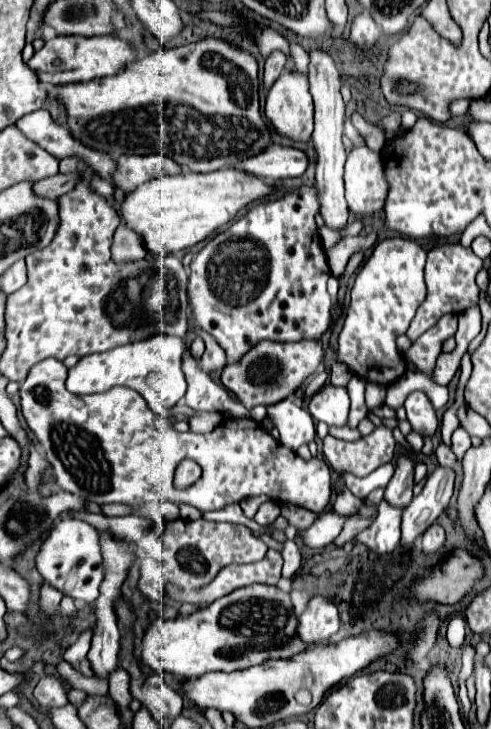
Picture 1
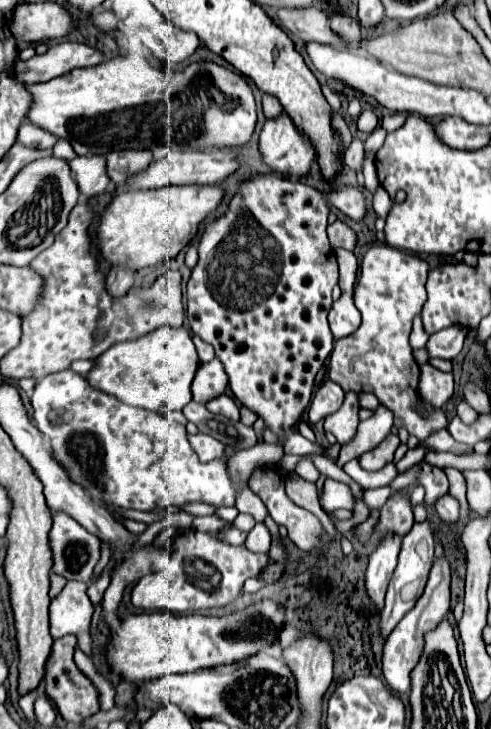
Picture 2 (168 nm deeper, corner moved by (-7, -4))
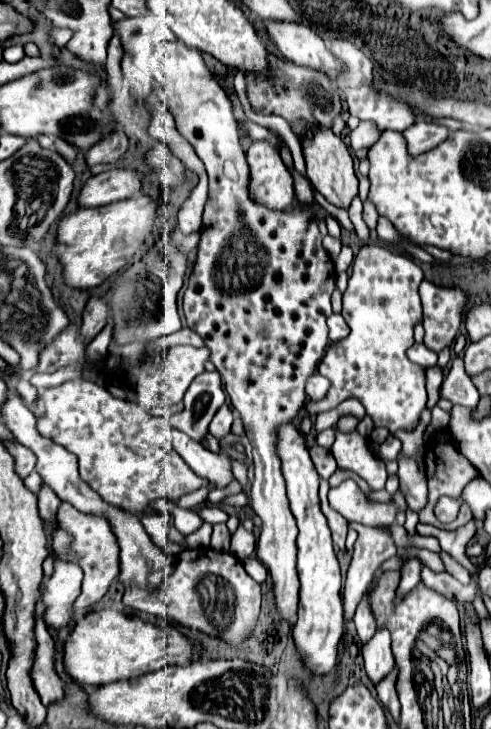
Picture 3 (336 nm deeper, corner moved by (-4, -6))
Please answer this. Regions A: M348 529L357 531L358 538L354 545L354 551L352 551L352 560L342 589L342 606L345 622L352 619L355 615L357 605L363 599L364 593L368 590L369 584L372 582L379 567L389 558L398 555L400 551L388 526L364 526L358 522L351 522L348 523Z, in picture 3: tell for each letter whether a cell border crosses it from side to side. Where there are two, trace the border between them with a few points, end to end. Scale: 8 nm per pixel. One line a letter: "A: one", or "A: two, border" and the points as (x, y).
A: one

